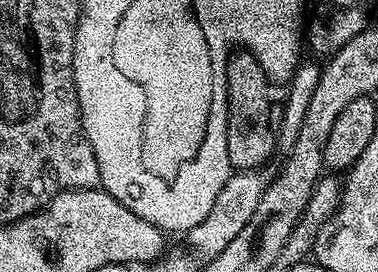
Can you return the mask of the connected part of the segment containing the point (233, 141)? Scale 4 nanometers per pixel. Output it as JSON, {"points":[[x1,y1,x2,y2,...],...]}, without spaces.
{"points":[[236,50,229,55,226,150,233,169,260,168,276,152,274,112,272,116,272,104,268,101,268,87,270,81,264,74,264,67,251,52]]}

